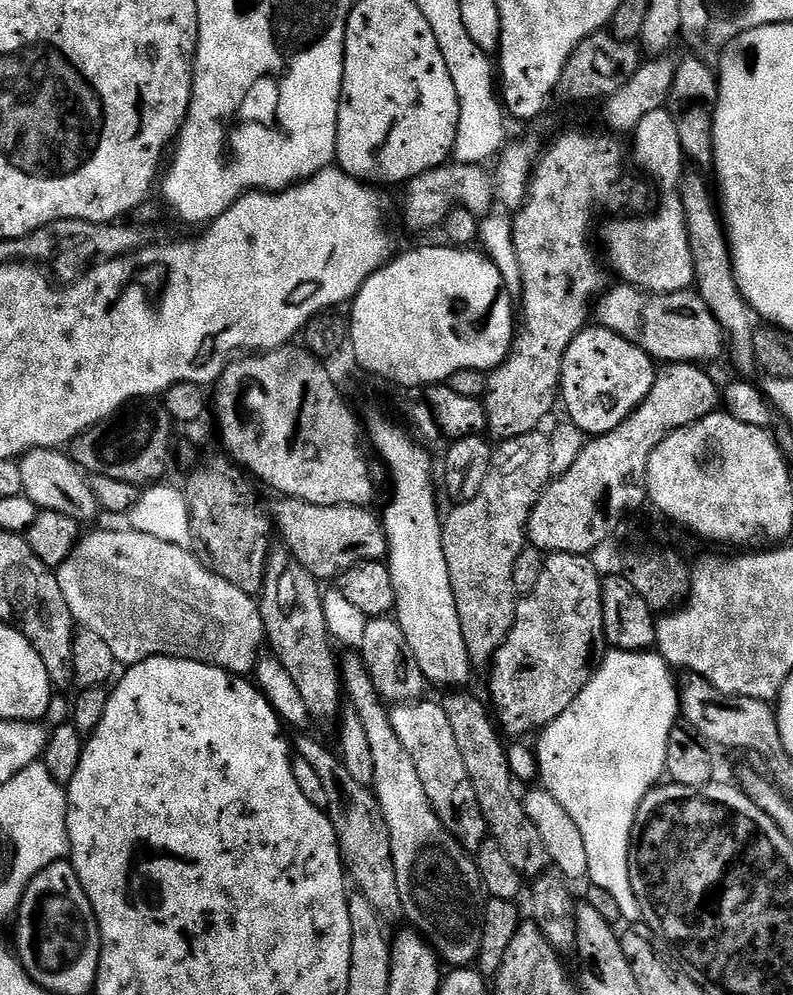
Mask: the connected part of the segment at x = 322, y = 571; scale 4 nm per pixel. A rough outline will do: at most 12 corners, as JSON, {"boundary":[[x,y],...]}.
{"boundary":[[280,498],[283,547],[318,581],[384,560],[367,507]]}

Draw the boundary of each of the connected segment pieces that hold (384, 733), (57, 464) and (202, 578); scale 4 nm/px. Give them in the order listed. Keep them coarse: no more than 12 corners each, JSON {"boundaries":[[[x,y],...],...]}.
{"boundaries":[[[364,661],[342,692],[374,757],[403,919],[453,969],[480,952],[475,859],[442,826]],[[67,451],[19,457],[37,509],[81,522],[101,515],[91,483]],[[92,532],[55,569],[117,665],[247,677],[260,605],[195,552]]]}

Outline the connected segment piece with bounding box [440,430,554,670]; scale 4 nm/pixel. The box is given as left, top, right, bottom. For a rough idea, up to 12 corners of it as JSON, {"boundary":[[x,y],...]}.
{"boundary":[[550,439],[503,441],[440,526],[478,670],[516,621],[514,561],[554,479]]}

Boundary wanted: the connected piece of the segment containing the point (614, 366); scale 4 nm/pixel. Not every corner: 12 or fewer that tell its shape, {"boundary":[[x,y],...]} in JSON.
{"boundary":[[599,326],[574,337],[562,408],[604,436],[650,394],[658,364]]}

